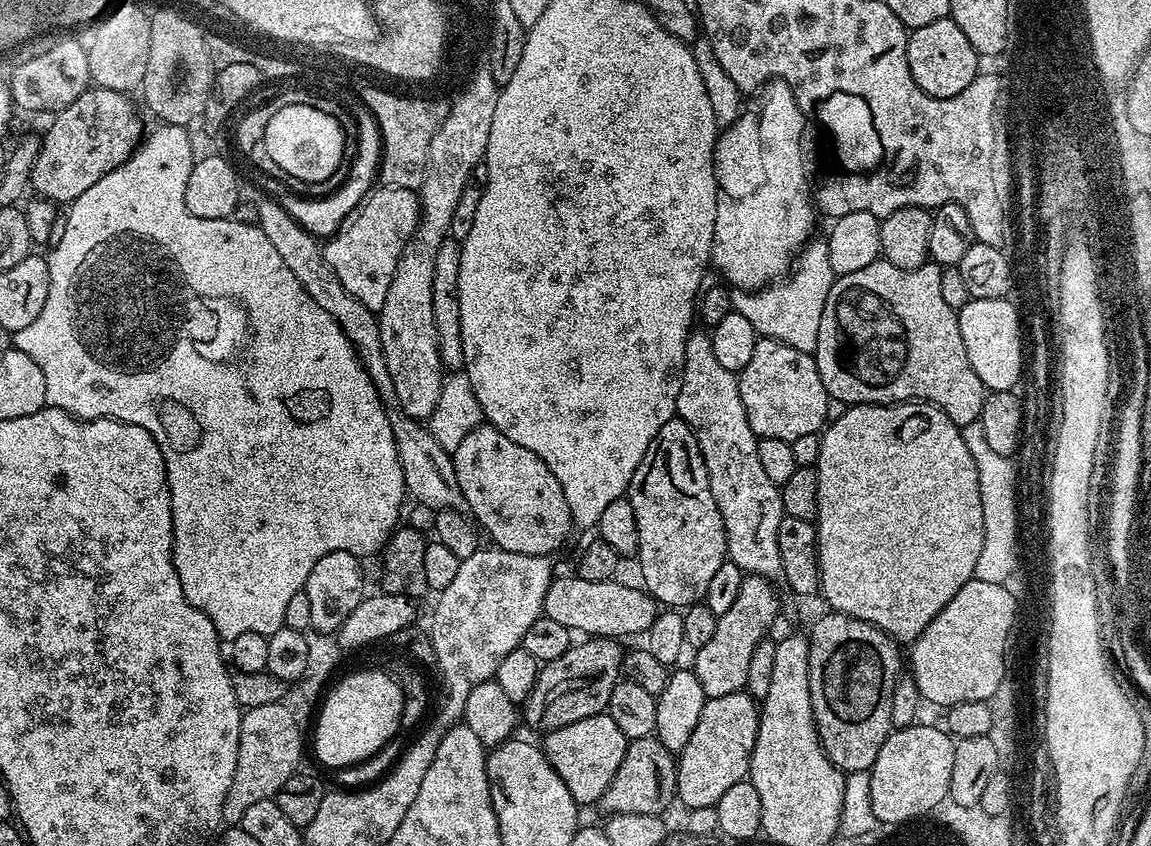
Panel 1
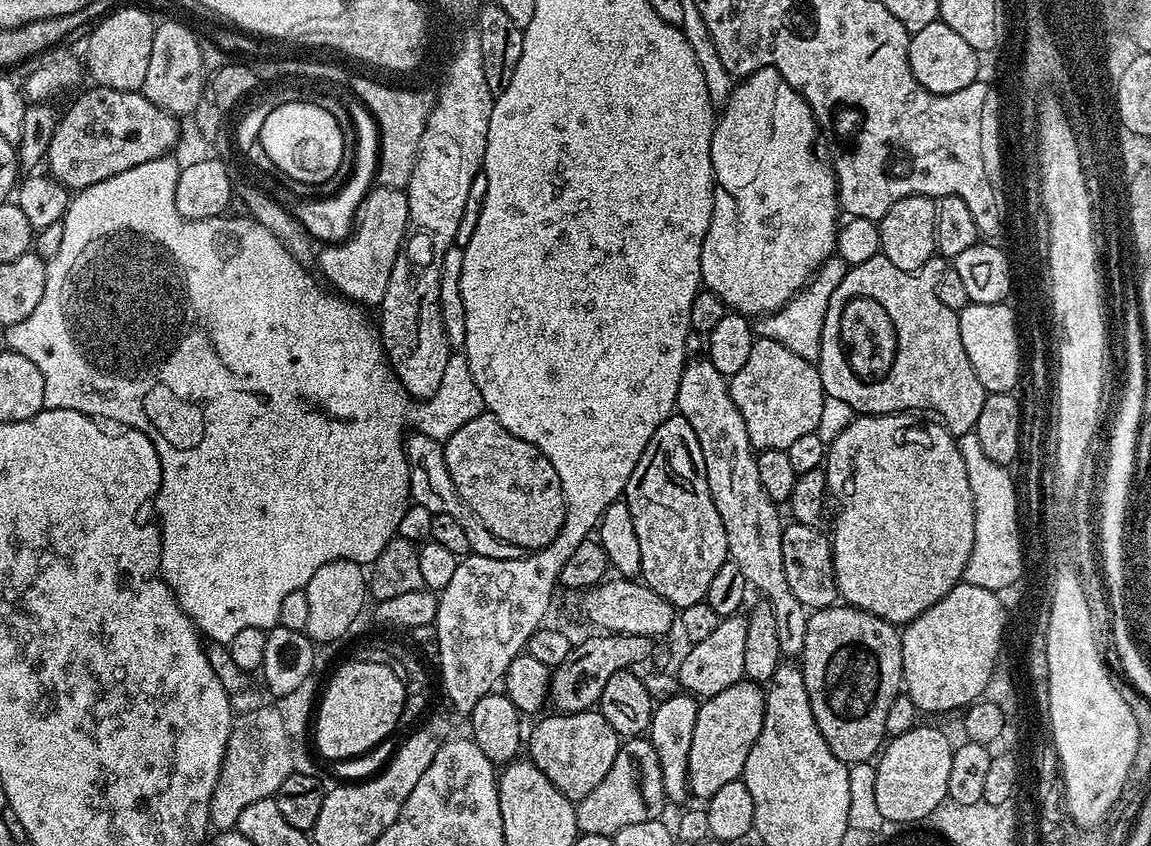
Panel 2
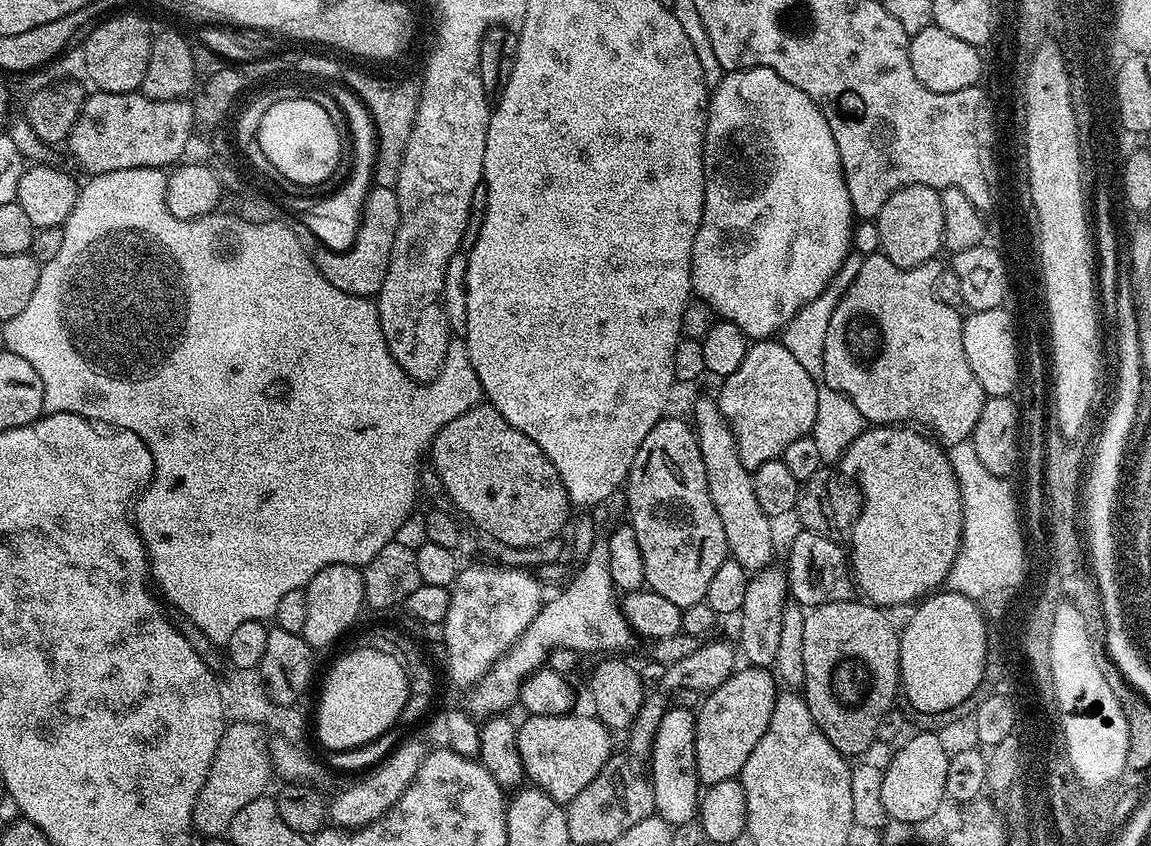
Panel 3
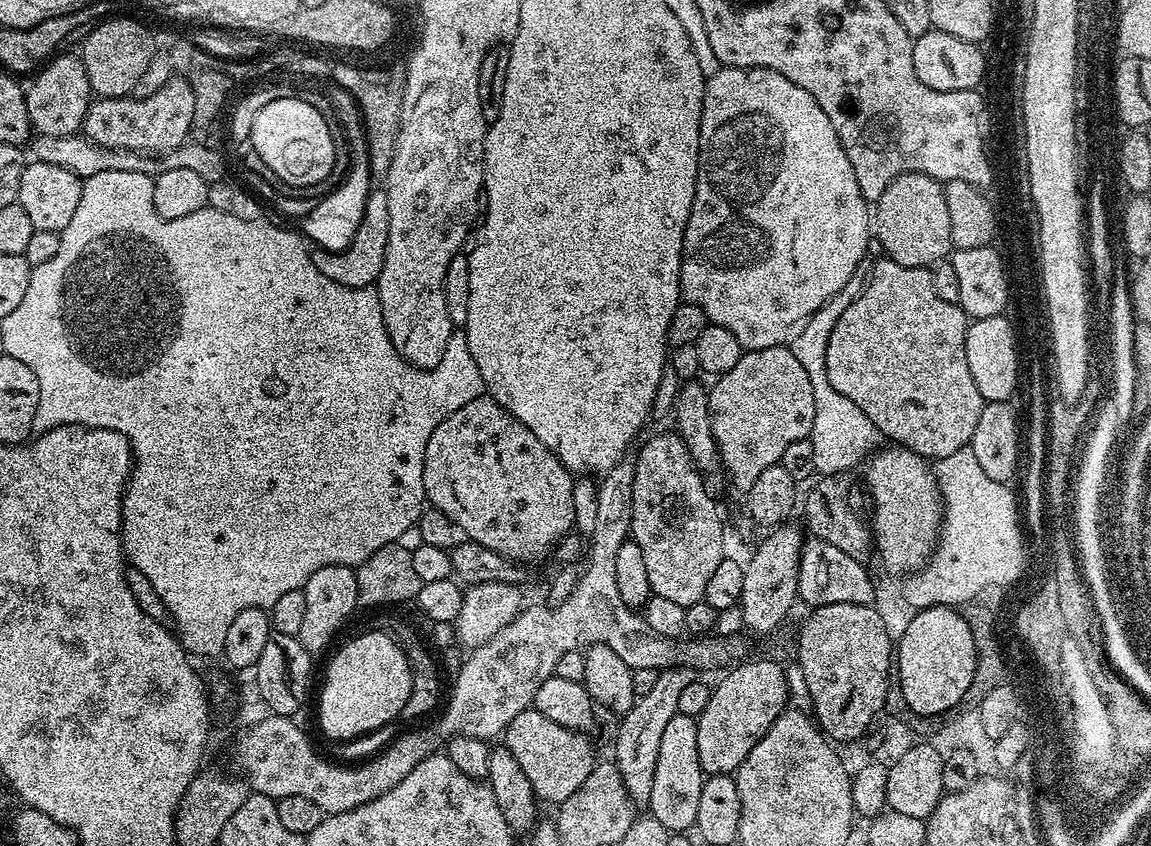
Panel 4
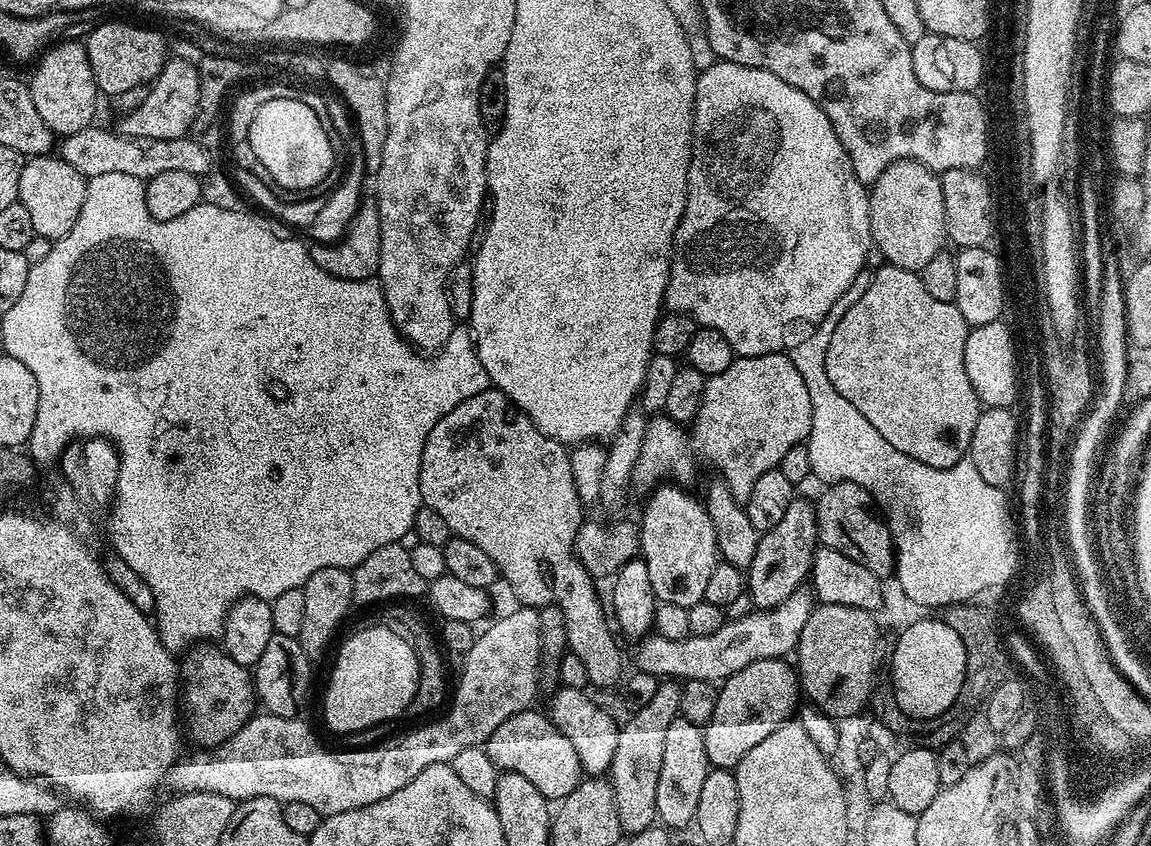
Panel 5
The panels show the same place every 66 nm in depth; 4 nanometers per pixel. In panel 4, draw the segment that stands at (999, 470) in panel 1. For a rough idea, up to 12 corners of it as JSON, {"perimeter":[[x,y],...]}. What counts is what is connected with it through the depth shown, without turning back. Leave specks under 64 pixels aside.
{"perimeter":[[971,447],[935,461],[942,527],[912,610],[1020,572],[1017,493]]}

